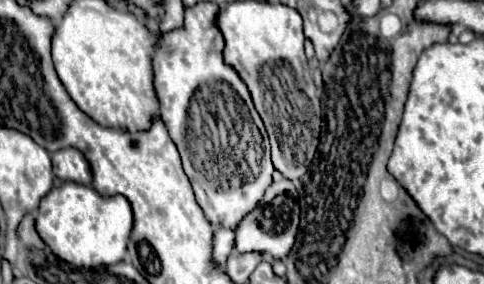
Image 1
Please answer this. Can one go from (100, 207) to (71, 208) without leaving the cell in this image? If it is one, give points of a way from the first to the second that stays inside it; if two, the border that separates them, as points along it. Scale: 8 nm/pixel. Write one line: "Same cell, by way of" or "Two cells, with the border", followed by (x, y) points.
Same cell, by way of (87, 211)

